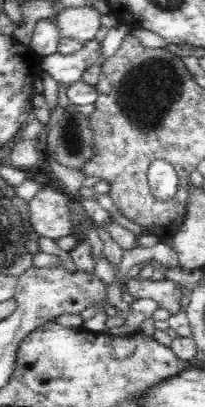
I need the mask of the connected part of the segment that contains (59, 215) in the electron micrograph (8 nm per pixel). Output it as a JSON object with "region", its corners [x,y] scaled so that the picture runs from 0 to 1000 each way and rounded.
{"region":[[[200,459],[141,491],[141,538],[171,570],[259,590],[337,580],[361,548],[341,489],[327,474]]]}

